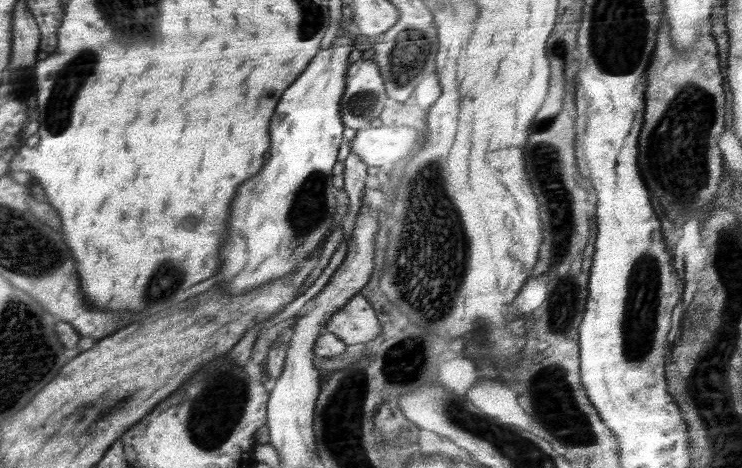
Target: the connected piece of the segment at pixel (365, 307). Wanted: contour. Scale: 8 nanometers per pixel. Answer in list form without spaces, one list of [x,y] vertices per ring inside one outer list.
[[[361,294],[348,299],[344,307],[330,315],[325,329],[342,339],[346,345],[366,344],[382,333],[382,326],[378,326],[377,312]]]

